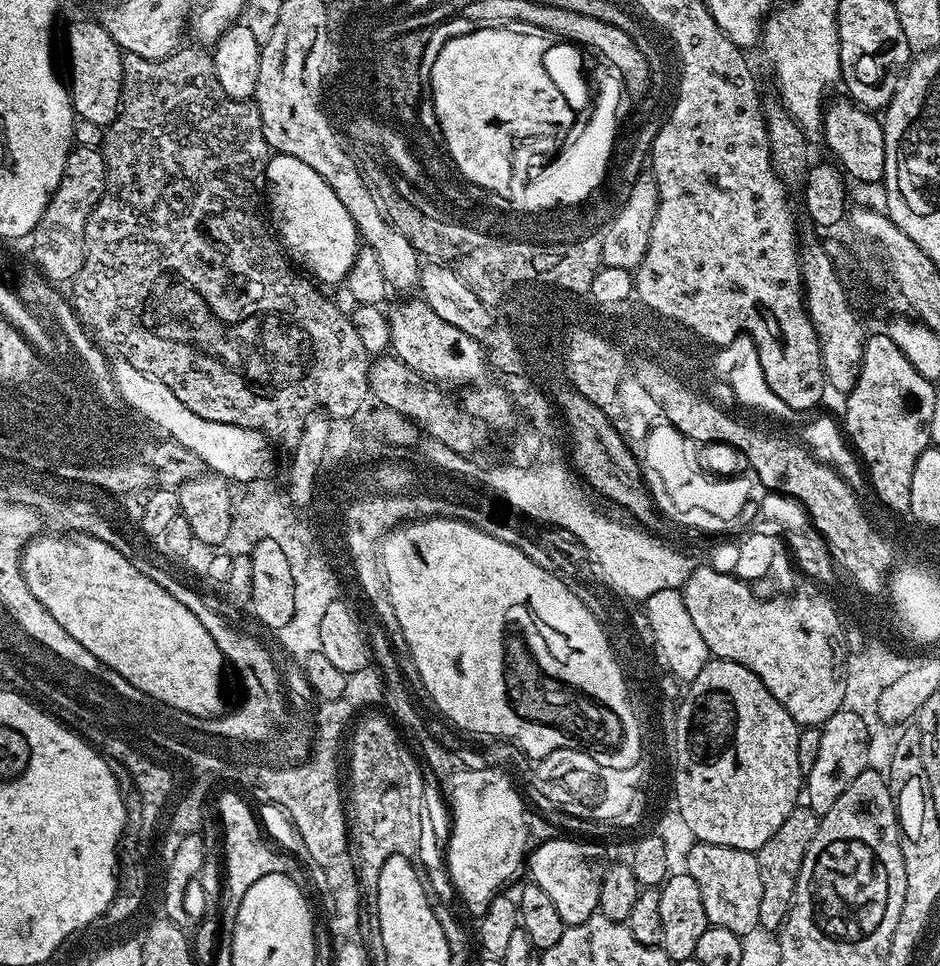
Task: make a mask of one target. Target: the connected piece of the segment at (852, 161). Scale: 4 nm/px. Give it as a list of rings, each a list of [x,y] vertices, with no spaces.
[[[851,98],[833,99],[824,110],[824,127],[822,137],[828,142],[828,148],[836,155],[835,163],[849,177],[861,180],[864,184],[879,185],[886,170],[886,138],[884,126],[876,120],[871,111],[865,110]]]

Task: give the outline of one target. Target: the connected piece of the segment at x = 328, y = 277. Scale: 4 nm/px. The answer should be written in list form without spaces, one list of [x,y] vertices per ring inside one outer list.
[[[272,154],[268,157],[264,179],[266,187],[271,191],[271,197],[276,201],[275,217],[279,223],[280,232],[283,232],[284,240],[287,241],[288,248],[291,248],[290,252],[293,254],[295,263],[313,281],[319,282],[321,285],[336,284],[339,280],[340,283],[347,281],[348,271],[354,266],[362,241],[350,214],[346,212],[346,206],[342,206],[342,202],[338,202],[338,194],[334,194],[334,190],[330,190],[330,186],[326,186],[322,174],[310,170],[310,166],[306,166],[306,162],[298,162],[298,158]]]

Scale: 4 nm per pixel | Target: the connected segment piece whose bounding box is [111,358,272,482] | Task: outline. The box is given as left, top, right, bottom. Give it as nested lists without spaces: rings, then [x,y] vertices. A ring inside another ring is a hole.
[[[116,358],[111,361],[113,382],[116,383],[117,395],[127,397],[140,408],[143,417],[152,419],[155,431],[162,434],[165,432],[173,445],[179,446],[185,453],[197,456],[205,464],[209,473],[223,476],[231,482],[233,478],[247,479],[258,476],[259,471],[264,468],[264,455],[272,446],[267,436],[258,430],[250,430],[242,426],[234,426],[226,422],[210,422],[210,418],[202,418],[190,410],[166,386],[166,382],[158,382],[152,376],[142,374],[130,362],[123,358]]]

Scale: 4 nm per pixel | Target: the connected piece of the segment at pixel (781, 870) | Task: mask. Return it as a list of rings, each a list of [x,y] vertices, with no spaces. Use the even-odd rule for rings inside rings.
[[[797,806],[786,822],[774,830],[774,838],[770,838],[770,842],[755,852],[758,874],[762,874],[762,906],[758,909],[761,929],[776,934],[783,928],[796,893],[796,879],[798,870],[802,870],[802,858],[806,858],[806,850],[810,850],[810,842],[814,842],[814,834],[818,834],[819,829],[820,817],[815,816],[807,806]]]

